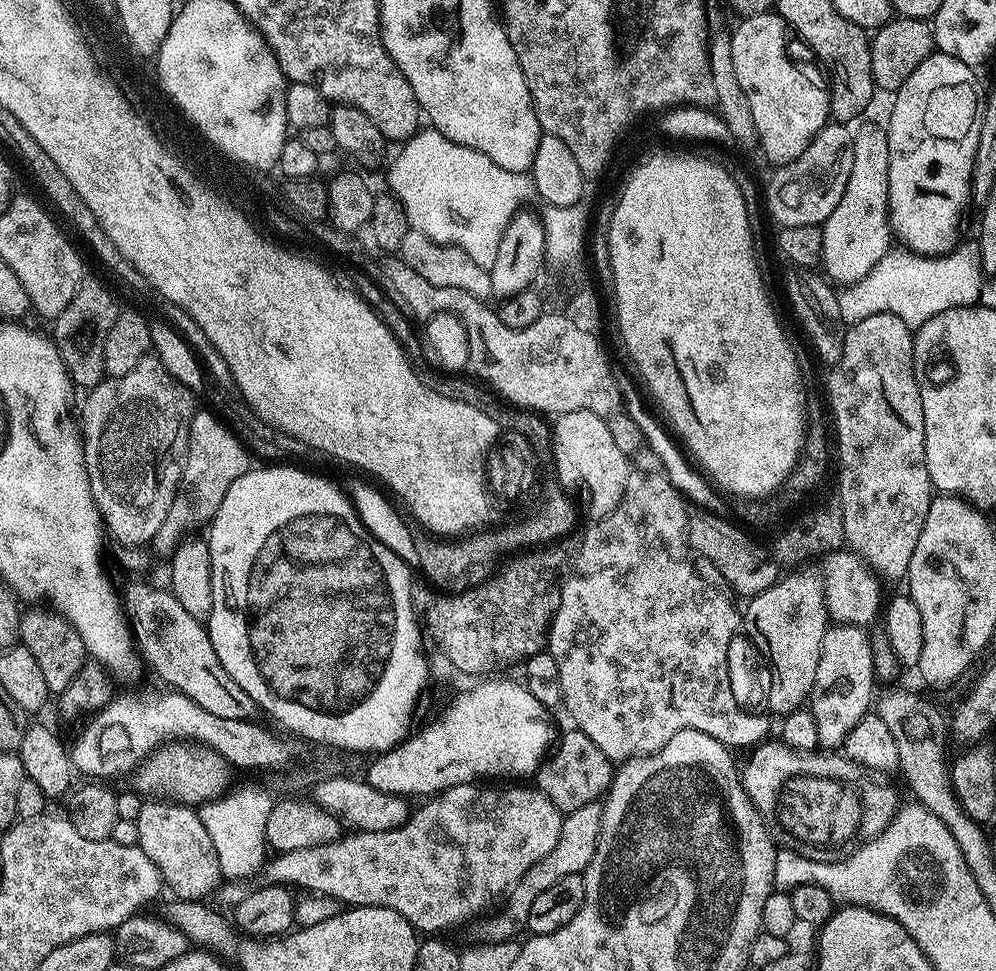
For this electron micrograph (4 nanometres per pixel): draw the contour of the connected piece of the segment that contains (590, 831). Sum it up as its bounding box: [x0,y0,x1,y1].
[484,800,603,937]

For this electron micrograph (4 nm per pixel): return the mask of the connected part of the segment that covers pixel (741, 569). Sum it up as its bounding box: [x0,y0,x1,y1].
[688,515,781,598]

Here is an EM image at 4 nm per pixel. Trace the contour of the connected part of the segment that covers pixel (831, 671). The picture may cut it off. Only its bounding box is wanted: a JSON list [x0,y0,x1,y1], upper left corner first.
[810,623,877,749]

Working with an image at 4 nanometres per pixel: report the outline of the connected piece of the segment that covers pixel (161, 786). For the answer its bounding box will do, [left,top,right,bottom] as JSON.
[135,742,226,806]

